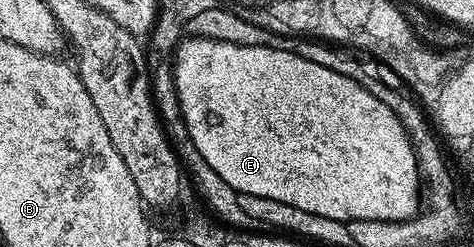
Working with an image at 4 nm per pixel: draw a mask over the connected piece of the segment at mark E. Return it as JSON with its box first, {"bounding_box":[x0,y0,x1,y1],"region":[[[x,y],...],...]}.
{"bounding_box":[171,37,419,223],"region":[[[185,37],[180,40],[171,59],[173,84],[177,90],[179,109],[182,110],[183,121],[187,132],[199,149],[203,161],[215,169],[219,177],[242,195],[253,194],[255,197],[274,198],[286,205],[295,205],[295,209],[304,209],[307,213],[319,213],[319,217],[331,217],[340,223],[353,221],[389,221],[404,223],[412,219],[419,211],[419,172],[417,158],[413,152],[413,143],[403,129],[399,117],[375,93],[367,93],[363,85],[359,85],[351,77],[343,77],[343,73],[335,73],[333,69],[323,69],[323,65],[315,65],[315,61],[307,61],[307,57],[295,57],[295,53],[270,47],[255,45],[235,45],[227,41],[208,37]]]}

